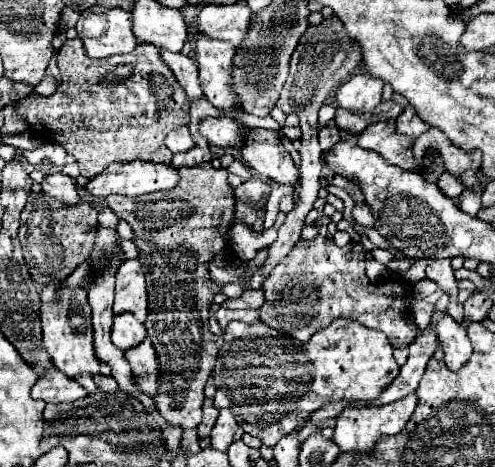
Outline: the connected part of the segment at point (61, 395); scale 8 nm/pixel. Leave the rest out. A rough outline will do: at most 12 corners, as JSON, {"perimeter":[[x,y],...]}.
{"perimeter":[[59,368],[45,370],[31,396],[73,402],[87,392]]}

